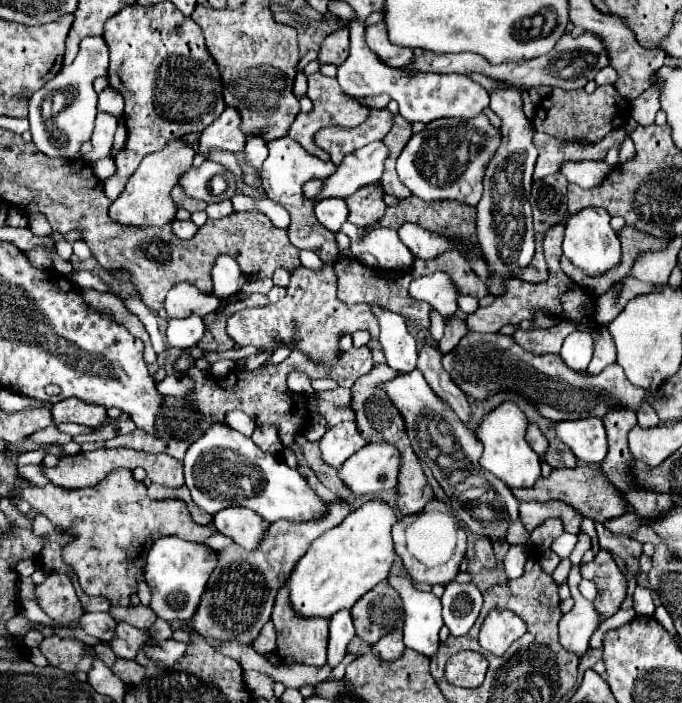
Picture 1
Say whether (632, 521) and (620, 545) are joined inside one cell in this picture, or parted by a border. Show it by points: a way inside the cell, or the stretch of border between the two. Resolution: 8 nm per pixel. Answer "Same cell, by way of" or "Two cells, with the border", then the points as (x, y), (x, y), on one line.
Two cells, with the border (604, 523), (604, 526), (608, 530), (610, 530), (610, 532), (614, 532), (614, 534), (623, 534), (624, 536), (629, 536)

